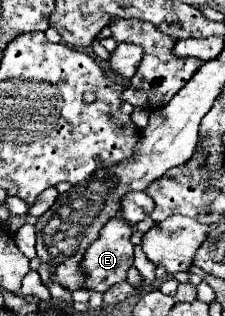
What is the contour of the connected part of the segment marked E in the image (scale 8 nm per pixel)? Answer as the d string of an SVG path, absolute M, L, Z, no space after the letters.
M114 217L104 225L104 229L100 231L100 237L86 249L80 263L80 269L84 271L84 277L86 277L84 289L104 293L108 287L126 281L126 273L134 261L134 245L130 243L130 235L132 235L132 227L120 217Z

